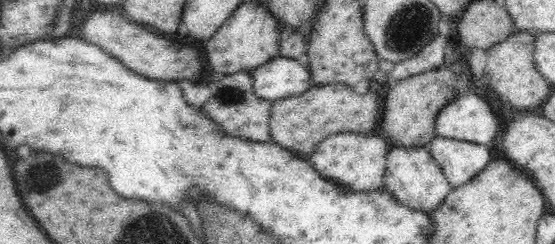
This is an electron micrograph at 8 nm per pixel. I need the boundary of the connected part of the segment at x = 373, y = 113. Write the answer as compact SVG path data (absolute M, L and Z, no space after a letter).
M316 85L310 89L272 102L269 129L270 143L284 150L306 157L330 135L345 132L369 133L375 131L374 125L380 123L380 105L375 92L356 94L352 87L342 85Z

